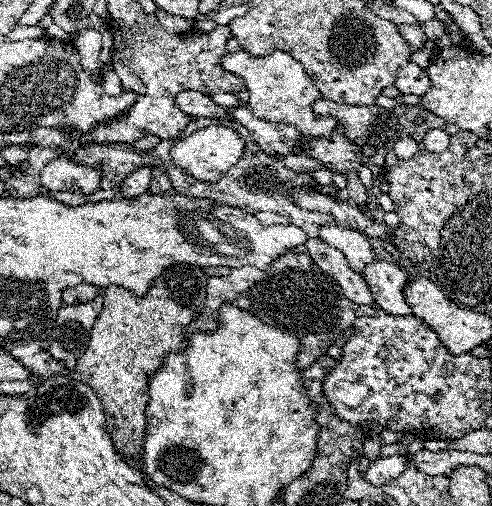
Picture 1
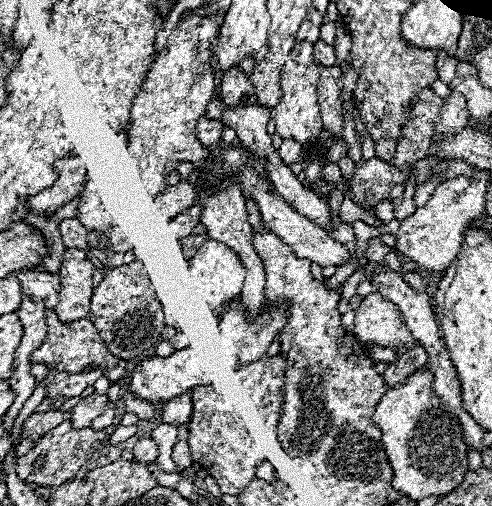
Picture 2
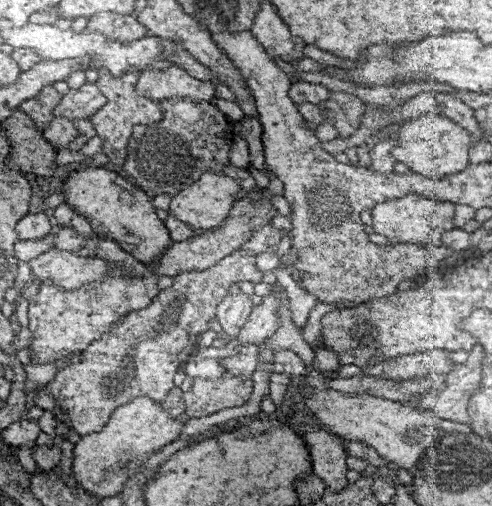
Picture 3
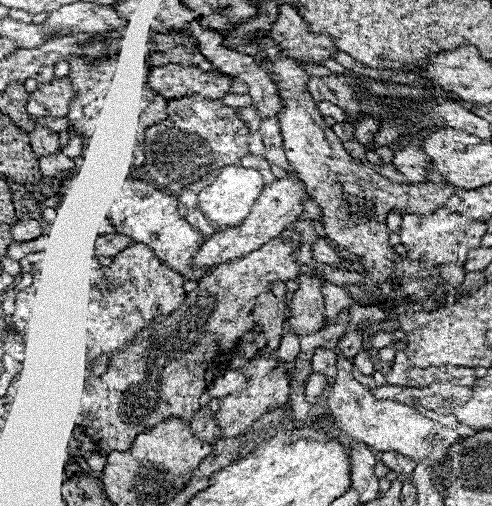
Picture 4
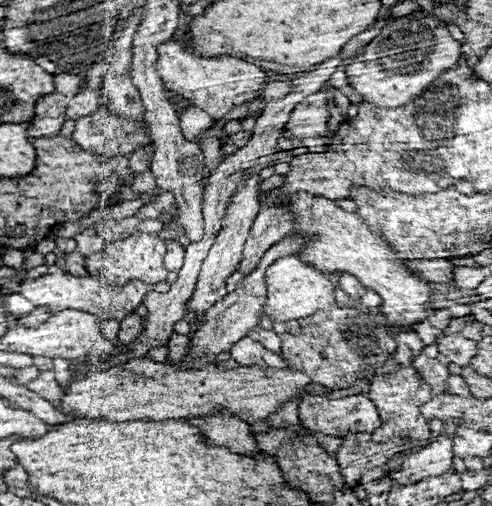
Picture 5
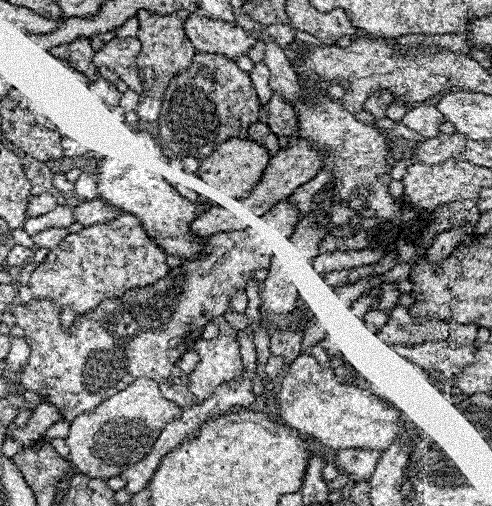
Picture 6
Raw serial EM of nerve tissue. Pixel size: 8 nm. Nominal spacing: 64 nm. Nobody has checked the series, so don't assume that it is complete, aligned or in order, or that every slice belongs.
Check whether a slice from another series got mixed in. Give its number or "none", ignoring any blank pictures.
1

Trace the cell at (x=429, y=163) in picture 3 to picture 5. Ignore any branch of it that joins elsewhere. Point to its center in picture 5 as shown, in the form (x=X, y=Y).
(x=71, y=334)

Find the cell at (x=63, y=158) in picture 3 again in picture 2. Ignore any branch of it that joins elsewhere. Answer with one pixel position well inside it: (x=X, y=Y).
(x=106, y=419)

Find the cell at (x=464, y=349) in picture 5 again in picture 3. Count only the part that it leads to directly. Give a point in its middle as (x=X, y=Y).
(x=61, y=133)

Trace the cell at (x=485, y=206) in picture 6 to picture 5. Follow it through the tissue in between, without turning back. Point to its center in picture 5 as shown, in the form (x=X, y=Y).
(x=87, y=240)

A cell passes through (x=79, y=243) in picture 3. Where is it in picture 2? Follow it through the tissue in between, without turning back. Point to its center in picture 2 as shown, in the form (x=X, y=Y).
(x=177, y=412)

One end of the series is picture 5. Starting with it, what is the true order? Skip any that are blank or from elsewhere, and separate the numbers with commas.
5, 2, 6, 4, 3

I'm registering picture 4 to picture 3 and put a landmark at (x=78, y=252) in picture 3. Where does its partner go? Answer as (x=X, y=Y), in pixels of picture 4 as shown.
(x=108, y=260)

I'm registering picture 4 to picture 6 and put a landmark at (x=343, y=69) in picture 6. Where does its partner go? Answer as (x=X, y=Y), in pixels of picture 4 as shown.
(x=333, y=97)

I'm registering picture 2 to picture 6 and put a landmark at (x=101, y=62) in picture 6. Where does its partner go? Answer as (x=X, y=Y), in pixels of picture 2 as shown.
(x=53, y=407)

